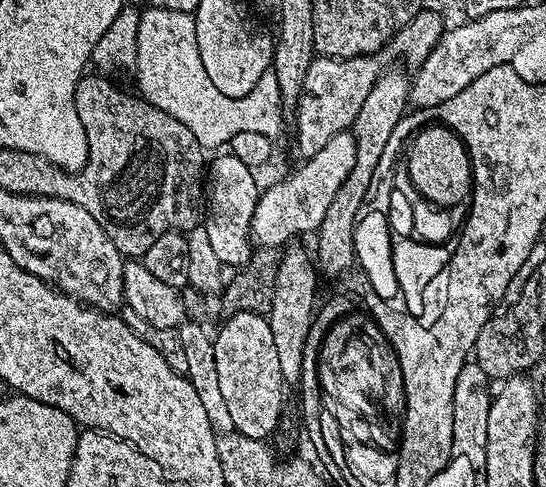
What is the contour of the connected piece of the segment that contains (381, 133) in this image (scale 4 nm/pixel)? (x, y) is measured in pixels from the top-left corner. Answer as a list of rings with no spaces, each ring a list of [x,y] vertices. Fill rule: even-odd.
[[[389,69],[385,73],[384,70],[371,87],[367,99],[363,99],[363,107],[359,107],[359,115],[355,115],[351,126],[355,139],[354,166],[343,179],[343,187],[335,191],[335,199],[331,199],[331,207],[327,207],[327,215],[323,215],[323,221],[319,223],[315,234],[317,240],[315,261],[322,274],[325,272],[329,277],[337,277],[340,273],[347,272],[349,268],[354,268],[352,236],[355,235],[360,207],[363,199],[370,196],[372,189],[369,188],[373,185],[373,176],[381,169],[380,157],[384,154],[391,133],[407,112],[410,88],[411,77],[408,72],[405,74],[397,69]]]

